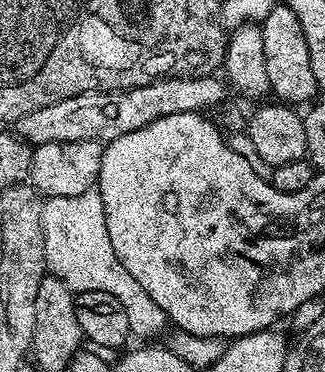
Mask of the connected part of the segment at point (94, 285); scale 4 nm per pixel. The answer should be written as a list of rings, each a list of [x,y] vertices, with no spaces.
[[[97,188],[83,191],[83,195],[44,198],[43,247],[46,270],[67,283],[73,294],[107,291],[107,295],[115,295],[115,299],[127,307],[127,323],[134,338],[149,337],[167,325],[165,312],[157,306],[155,299],[151,299],[151,295],[135,283],[127,267],[119,263],[119,255],[115,255],[115,247],[111,247],[111,235],[107,235],[107,215]]]

